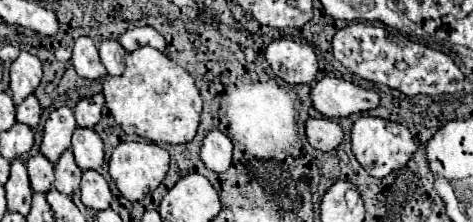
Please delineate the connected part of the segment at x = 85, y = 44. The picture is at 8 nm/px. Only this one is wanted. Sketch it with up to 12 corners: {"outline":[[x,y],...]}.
{"outline":[[92,38],[74,42],[70,62],[82,78],[106,76]]}

